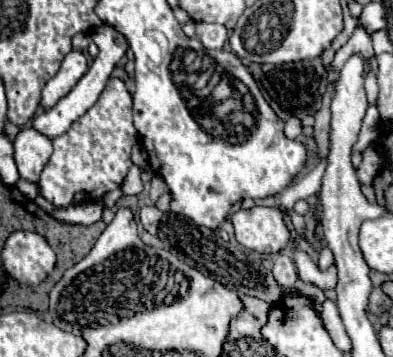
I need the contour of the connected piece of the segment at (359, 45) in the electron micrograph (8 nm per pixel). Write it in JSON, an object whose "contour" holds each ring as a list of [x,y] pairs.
{"contour":[[[356,28],[356,32],[352,34],[352,38],[336,52],[336,58],[334,58],[334,62],[332,62],[332,70],[330,70],[330,74],[328,74],[328,80],[330,80],[332,84],[336,82],[338,72],[340,72],[340,68],[342,68],[342,64],[346,62],[346,58],[348,58],[350,54],[354,54],[354,52],[358,52],[362,58],[366,58],[366,62],[370,62],[372,54],[374,54],[374,50],[372,50],[372,38],[370,38],[362,28]]]}

